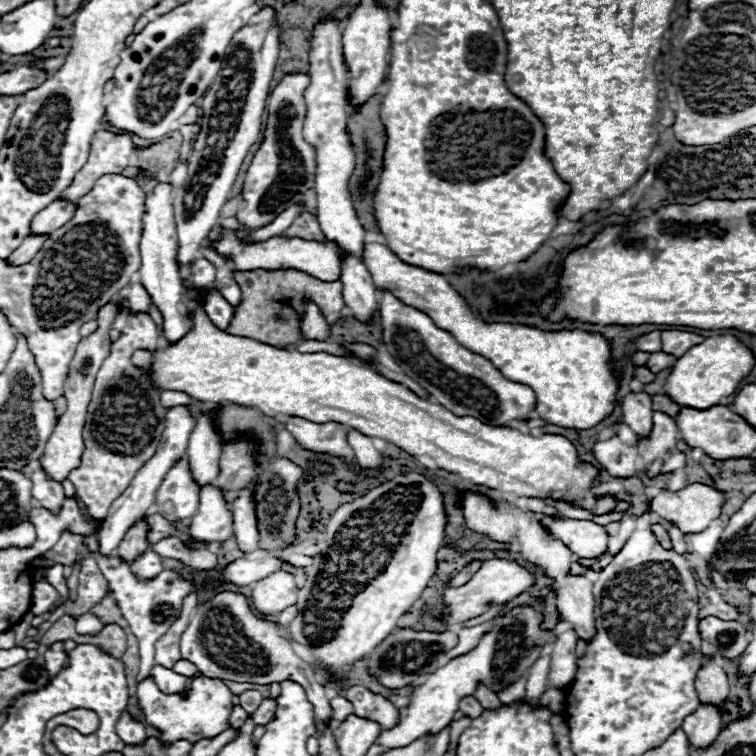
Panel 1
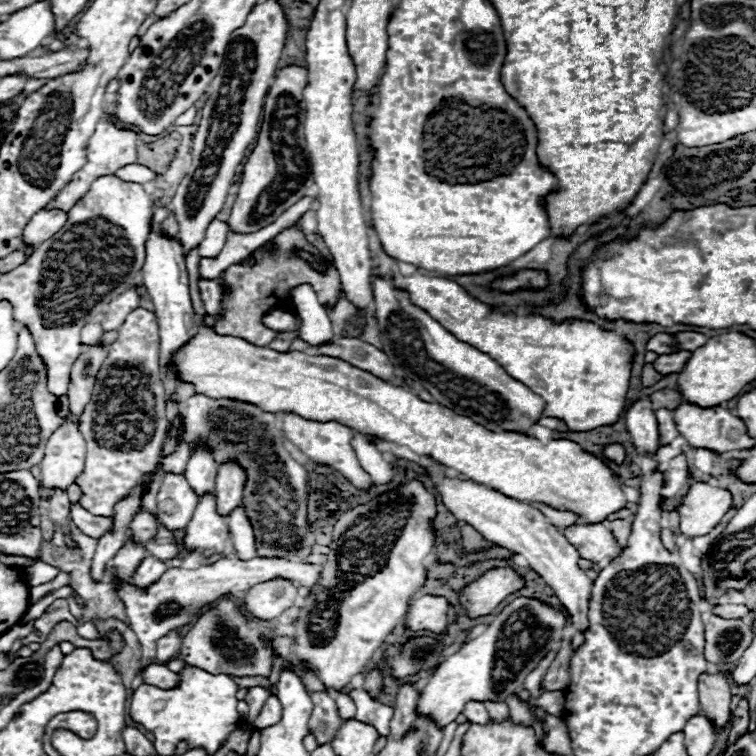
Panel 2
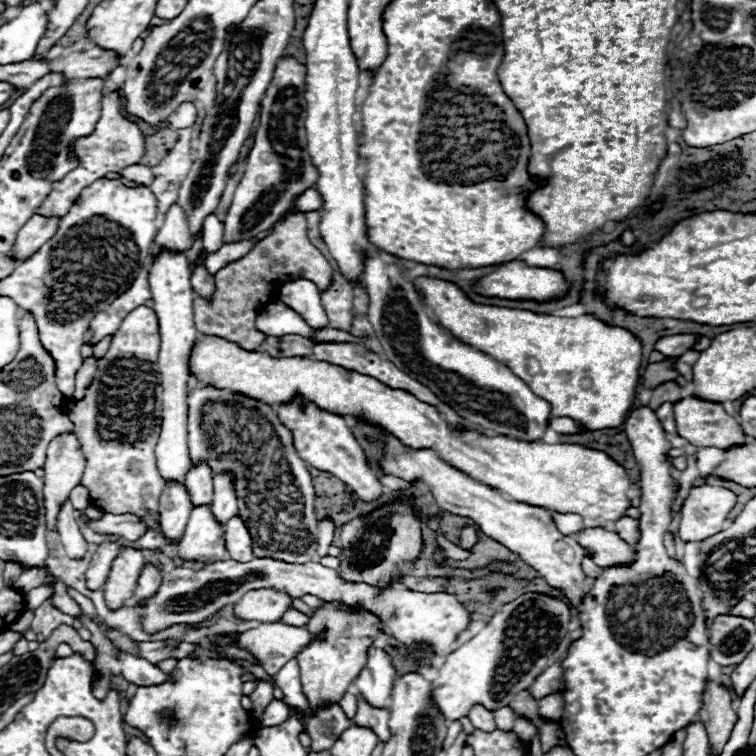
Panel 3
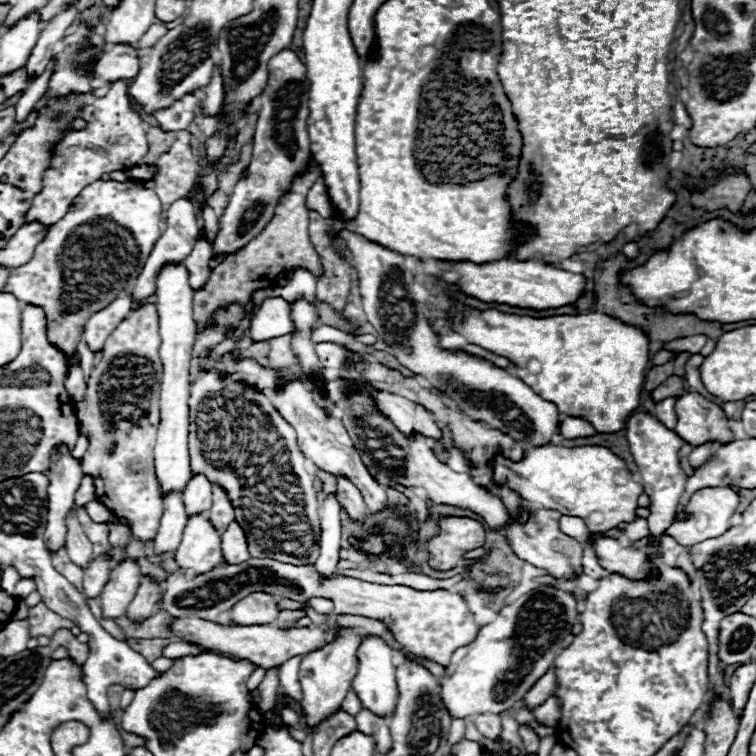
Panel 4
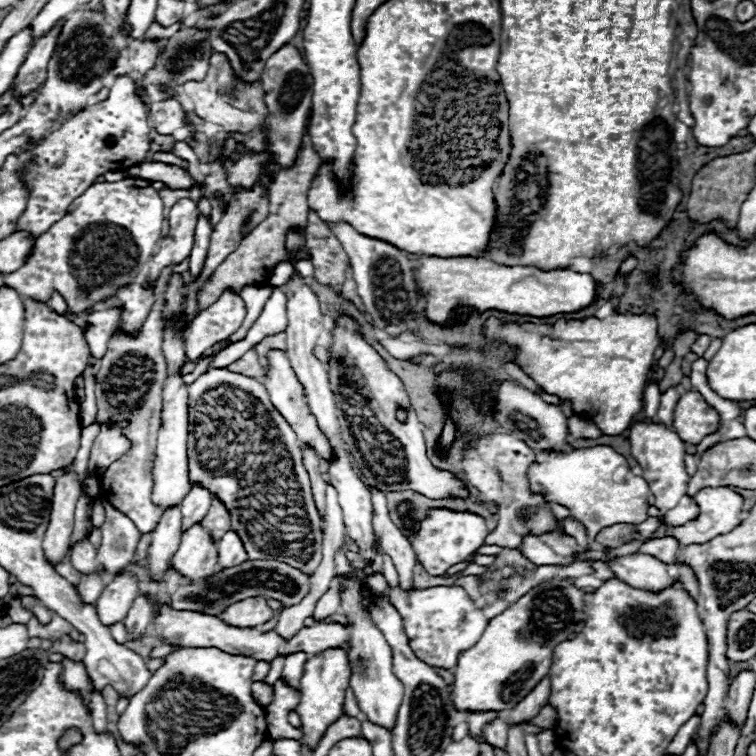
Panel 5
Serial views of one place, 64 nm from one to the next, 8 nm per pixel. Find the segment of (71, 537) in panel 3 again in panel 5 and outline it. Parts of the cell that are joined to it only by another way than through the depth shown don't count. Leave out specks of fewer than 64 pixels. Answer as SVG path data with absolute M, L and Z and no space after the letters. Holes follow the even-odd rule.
M88 538L76 542L72 546L72 552L70 552L70 560L74 564L76 570L80 570L82 574L90 574L98 568L98 560L96 560L96 548L90 544Z

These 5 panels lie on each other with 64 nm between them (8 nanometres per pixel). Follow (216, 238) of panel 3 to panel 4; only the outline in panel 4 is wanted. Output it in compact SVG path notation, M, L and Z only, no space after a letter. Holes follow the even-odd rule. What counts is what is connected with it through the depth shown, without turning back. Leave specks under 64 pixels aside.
M206 206L200 220L202 220L202 226L204 226L204 236L206 236L206 240L208 240L210 244L214 244L214 238L216 238L216 234L218 234L218 218L216 218L214 210L212 210L210 206Z

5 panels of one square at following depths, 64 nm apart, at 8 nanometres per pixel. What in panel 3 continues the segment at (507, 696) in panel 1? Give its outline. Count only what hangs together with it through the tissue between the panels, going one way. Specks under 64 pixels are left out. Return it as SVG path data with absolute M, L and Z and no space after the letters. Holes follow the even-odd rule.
M516 716L516 718L514 718L514 730L516 730L524 740L532 740L534 734L536 734L536 726L534 726L530 720L526 720L524 716Z

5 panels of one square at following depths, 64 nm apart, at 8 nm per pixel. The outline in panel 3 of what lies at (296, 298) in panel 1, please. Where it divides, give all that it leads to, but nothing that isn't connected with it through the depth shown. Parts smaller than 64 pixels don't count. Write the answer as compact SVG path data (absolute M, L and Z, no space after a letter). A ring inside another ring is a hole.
M290 214L286 220L276 222L274 232L260 240L252 252L248 252L248 256L228 264L228 268L222 268L214 276L216 294L212 302L208 304L200 296L194 300L194 322L198 332L222 336L226 340L238 342L246 350L254 350L266 340L266 334L262 334L254 324L256 316L268 302L276 300L276 294L284 284L306 278L312 280L318 290L326 290L332 282L332 266L328 260L324 260L320 250L312 246L306 230L304 214Z

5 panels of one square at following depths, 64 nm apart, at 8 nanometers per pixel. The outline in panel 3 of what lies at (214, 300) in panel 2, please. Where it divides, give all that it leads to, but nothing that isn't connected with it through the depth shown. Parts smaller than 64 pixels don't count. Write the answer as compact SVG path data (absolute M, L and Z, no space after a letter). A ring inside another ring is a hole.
M200 254L200 258L198 258L198 268L196 268L194 274L192 274L192 288L194 288L194 292L196 292L198 296L204 296L206 300L210 300L210 298L214 296L214 292L216 292L216 286L214 286L214 278L208 276L206 268L202 266L202 260L204 260L206 256L208 256L208 254Z

